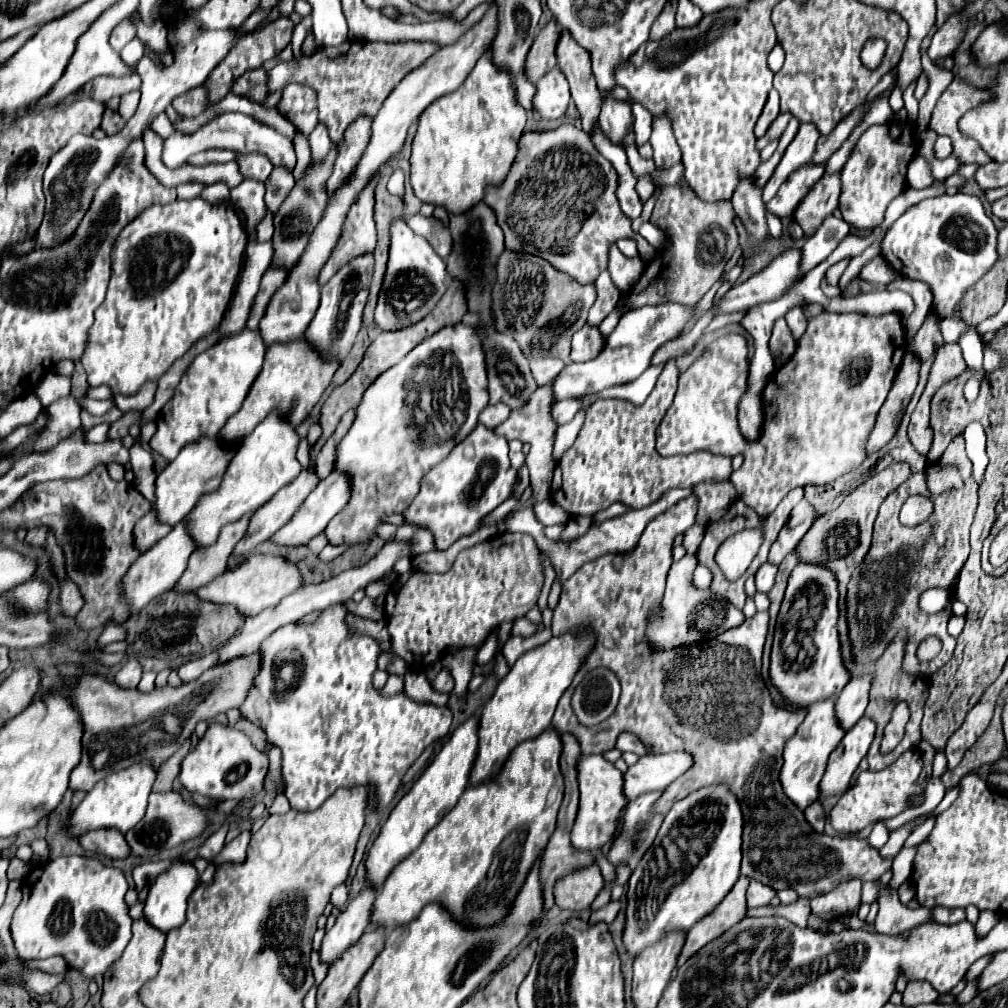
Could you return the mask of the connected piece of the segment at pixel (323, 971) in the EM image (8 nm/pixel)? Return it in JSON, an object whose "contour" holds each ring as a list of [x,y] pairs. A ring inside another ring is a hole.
{"contour":[[[311,951],[310,966],[313,970],[314,979],[317,980],[313,986],[318,986],[320,981],[323,980],[328,972],[329,966],[322,962],[318,952]]]}

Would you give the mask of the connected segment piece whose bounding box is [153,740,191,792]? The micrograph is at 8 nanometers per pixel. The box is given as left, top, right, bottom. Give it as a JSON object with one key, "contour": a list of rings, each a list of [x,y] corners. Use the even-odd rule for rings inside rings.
{"contour":[[[185,740],[185,744],[179,748],[179,752],[175,752],[157,772],[157,780],[153,786],[153,792],[165,792],[165,790],[173,790],[173,782],[179,774],[179,764],[183,760],[183,756],[189,752],[191,740]]]}

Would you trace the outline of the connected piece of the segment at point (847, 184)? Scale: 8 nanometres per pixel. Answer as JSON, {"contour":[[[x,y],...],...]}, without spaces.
{"contour":[[[891,122],[883,126],[871,126],[857,142],[851,158],[841,170],[843,194],[841,194],[842,218],[857,230],[875,230],[881,226],[885,210],[893,198],[905,190],[907,166],[917,154],[917,142],[909,132],[909,124]]]}

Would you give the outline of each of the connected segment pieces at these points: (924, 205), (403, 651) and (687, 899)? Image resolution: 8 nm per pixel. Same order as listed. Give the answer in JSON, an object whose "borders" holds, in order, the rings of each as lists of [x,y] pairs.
{"borders":[[[[957,192],[955,196],[943,194],[937,198],[921,200],[919,204],[911,206],[885,234],[885,238],[881,242],[881,254],[899,274],[927,282],[935,296],[935,300],[933,300],[935,312],[939,316],[957,320],[955,306],[957,306],[957,300],[961,300],[961,292],[965,292],[965,288],[969,288],[969,284],[975,284],[999,260],[997,228],[995,228],[993,220],[985,214],[983,204],[977,196],[969,196],[963,192]]],[[[509,532],[459,552],[445,576],[409,570],[395,580],[395,610],[393,586],[385,600],[391,650],[413,670],[429,668],[445,648],[477,646],[501,622],[525,616],[537,604],[541,584],[543,568],[535,540]]],[[[725,784],[703,786],[673,804],[653,848],[629,878],[623,942],[633,956],[673,930],[689,930],[727,896],[739,878],[743,824],[739,800]]]]}

